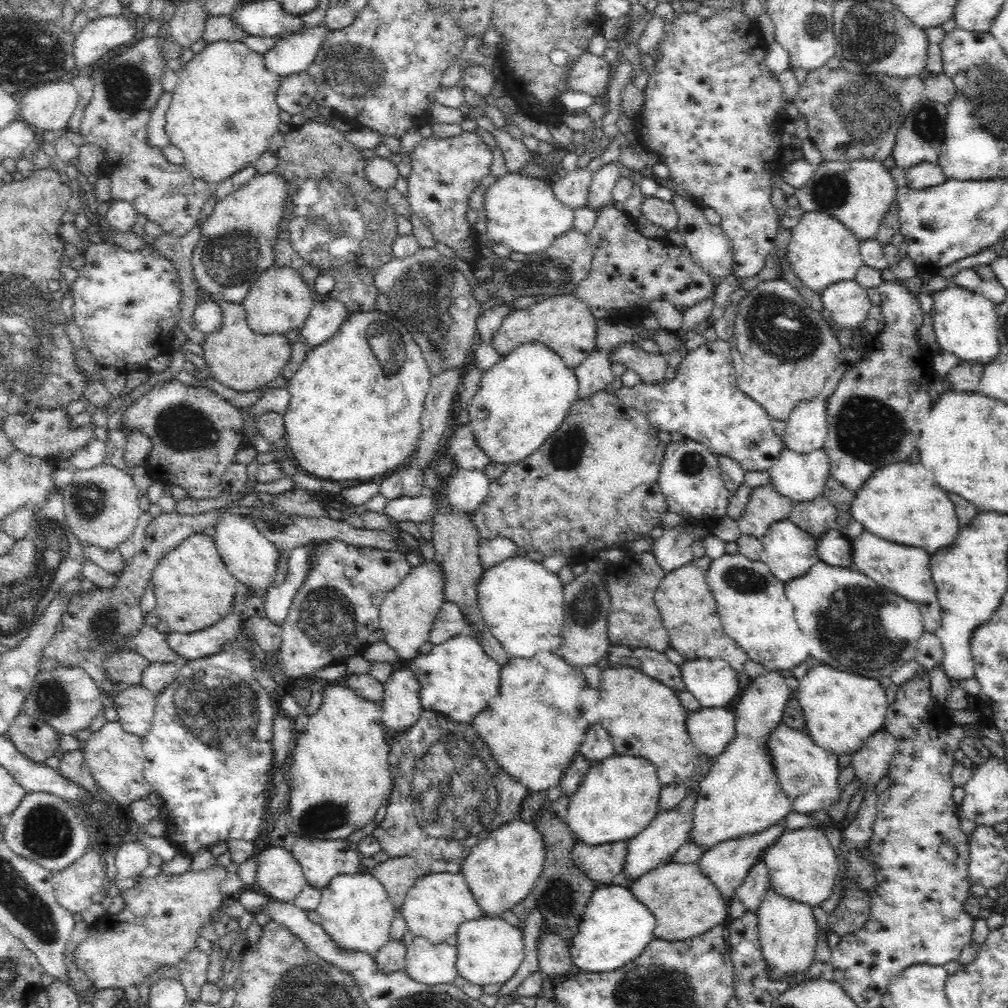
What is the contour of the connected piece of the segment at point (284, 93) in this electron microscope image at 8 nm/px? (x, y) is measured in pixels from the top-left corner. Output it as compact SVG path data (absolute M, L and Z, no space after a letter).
M307 71L283 77L276 94L276 102L289 115L301 114L315 100L317 88L316 81Z

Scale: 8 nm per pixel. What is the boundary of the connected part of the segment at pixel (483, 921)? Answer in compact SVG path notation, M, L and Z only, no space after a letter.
M478 917L458 926L456 935L456 971L459 977L479 987L505 984L514 976L525 958L522 929L500 917Z

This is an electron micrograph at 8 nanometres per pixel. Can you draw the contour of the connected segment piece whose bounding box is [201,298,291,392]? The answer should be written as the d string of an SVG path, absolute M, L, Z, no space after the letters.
M221 298L215 301L222 307L221 327L217 331L204 335L201 342L202 358L210 376L236 392L256 390L281 376L282 370L291 357L291 345L288 344L286 335L252 332L246 324L241 303L230 303Z

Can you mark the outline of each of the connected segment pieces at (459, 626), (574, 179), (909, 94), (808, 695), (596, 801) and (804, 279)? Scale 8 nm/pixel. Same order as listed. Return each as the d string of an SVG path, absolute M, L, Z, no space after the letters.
M443 602L434 617L429 634L429 644L439 645L456 636L466 634L467 622L456 604Z
M585 168L575 169L561 179L551 180L554 198L570 209L584 207L592 177Z
M826 65L822 68L814 69L812 72L808 72L808 78L806 78L804 90L800 94L796 94L796 100L793 100L793 103L797 106L797 109L800 110L801 116L806 118L809 129L809 138L810 141L816 146L816 150L820 152L820 158L822 163L824 162L834 162L834 161L852 161L852 160L876 160L884 162L886 158L891 156L891 152L895 143L895 134L904 123L904 118L909 116L909 113L913 110L913 106L921 101L925 97L925 86L923 81L920 80L917 76L910 77L890 77L885 74L872 74L872 76L858 76L857 73L848 72L845 69L838 67L837 69L831 70L828 69Z
M812 663L796 688L795 698L804 717L805 734L810 741L834 756L852 756L876 731L882 729L889 703L885 690L869 676L842 672L830 665Z
M632 755L599 760L582 778L569 798L566 824L577 841L586 845L627 841L642 832L657 812L661 789L657 769L650 761Z
M805 212L791 229L785 258L794 276L820 296L831 284L855 277L856 271L863 266L859 244L857 237L832 216L826 216L824 212Z

